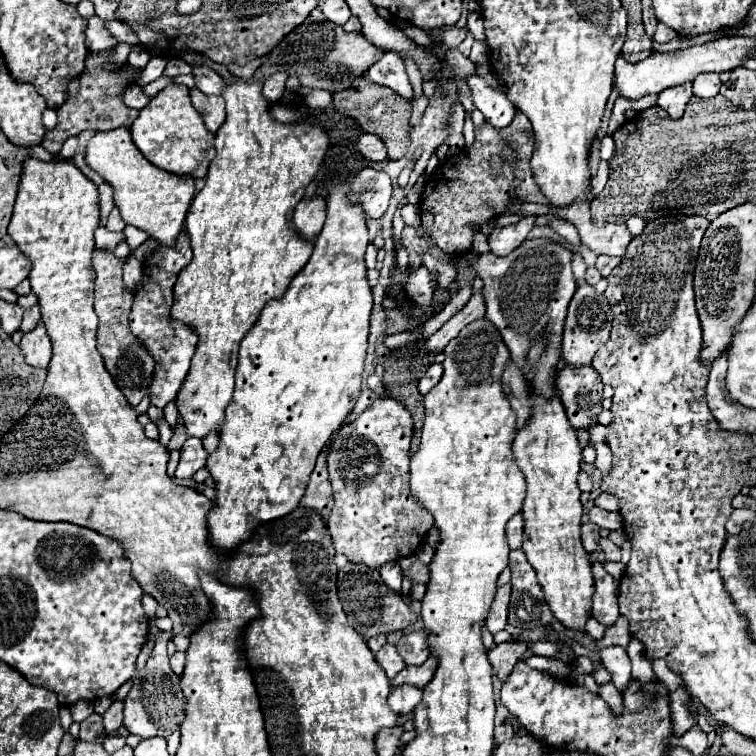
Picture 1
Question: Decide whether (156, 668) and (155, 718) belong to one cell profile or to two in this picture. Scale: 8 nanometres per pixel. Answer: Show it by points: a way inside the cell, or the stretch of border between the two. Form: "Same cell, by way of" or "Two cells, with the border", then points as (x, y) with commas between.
Same cell, by way of (156, 693)

